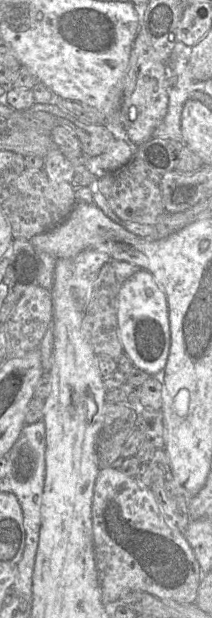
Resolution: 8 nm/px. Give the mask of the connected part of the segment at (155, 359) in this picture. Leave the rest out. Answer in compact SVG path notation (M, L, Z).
M139 269L120 284L117 298L117 328L123 352L134 366L151 376L161 375L170 348L168 305L164 291L149 271Z

